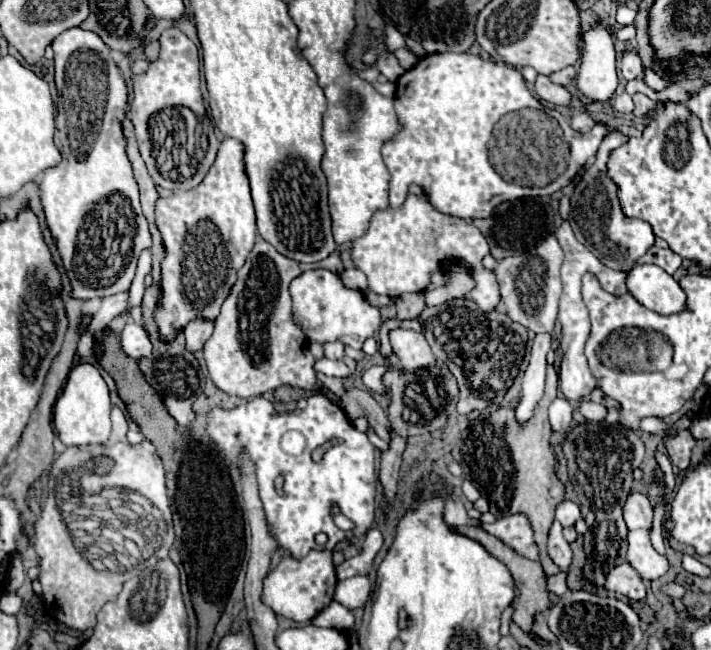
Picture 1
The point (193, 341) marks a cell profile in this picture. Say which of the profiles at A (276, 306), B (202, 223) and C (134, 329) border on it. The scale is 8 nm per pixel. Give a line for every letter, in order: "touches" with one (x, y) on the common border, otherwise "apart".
A: touches (210, 336)
B: touches (196, 318)
C: apart

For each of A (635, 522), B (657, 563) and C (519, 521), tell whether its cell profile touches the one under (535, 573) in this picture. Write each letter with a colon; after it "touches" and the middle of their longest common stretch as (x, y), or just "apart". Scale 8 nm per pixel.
A: apart
B: apart
C: touches (508, 545)

